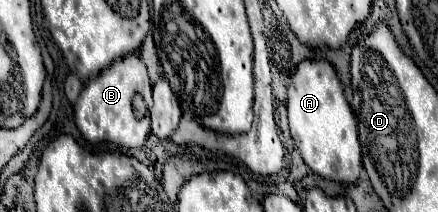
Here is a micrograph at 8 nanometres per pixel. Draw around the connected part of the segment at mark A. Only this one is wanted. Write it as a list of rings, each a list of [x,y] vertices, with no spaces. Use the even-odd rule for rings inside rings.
[[[303,60],[295,68],[287,86],[287,118],[295,146],[315,174],[345,186],[357,182],[363,170],[357,120],[343,94],[335,68],[327,60]]]

